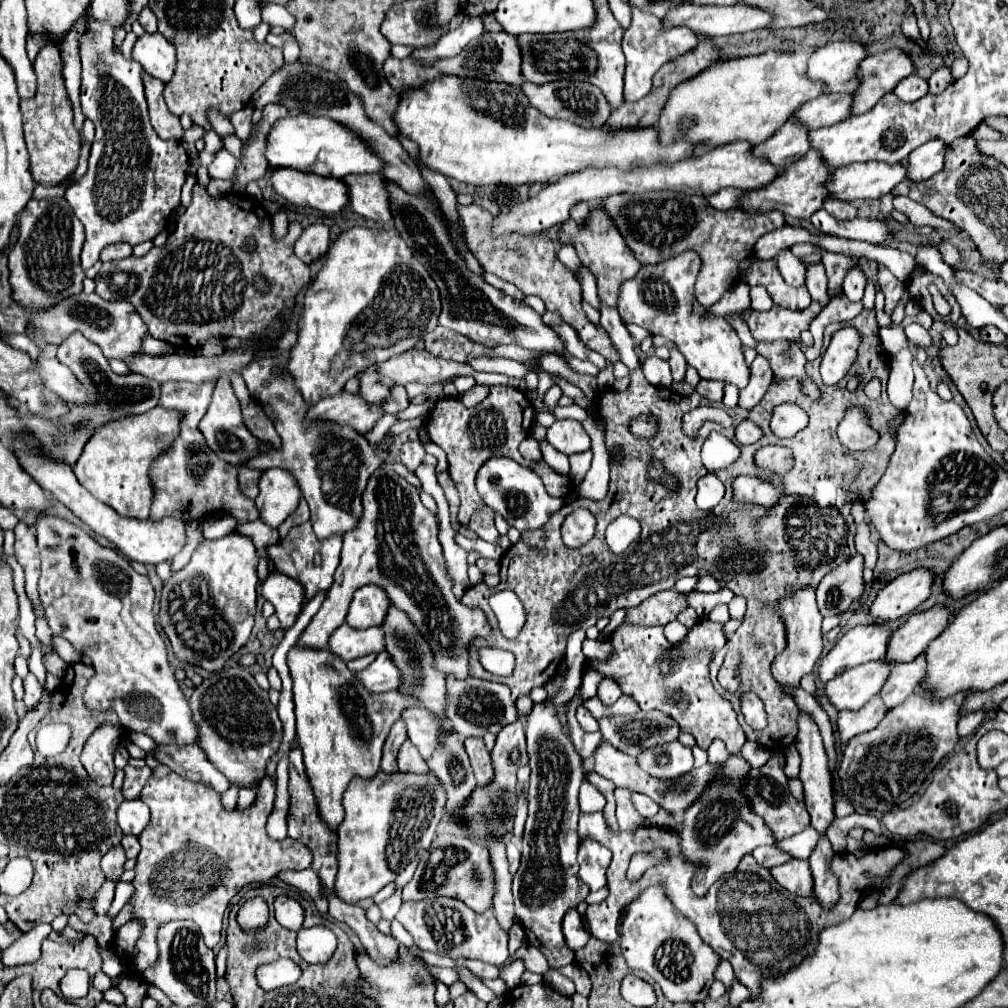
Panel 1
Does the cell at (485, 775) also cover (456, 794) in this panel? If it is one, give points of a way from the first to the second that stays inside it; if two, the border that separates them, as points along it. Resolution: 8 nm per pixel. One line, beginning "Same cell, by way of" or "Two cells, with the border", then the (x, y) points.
Two cells, with the border (463, 739), (462, 744), (464, 745), (464, 750), (467, 752), (467, 755), (469, 756), (476, 782), (479, 785)

